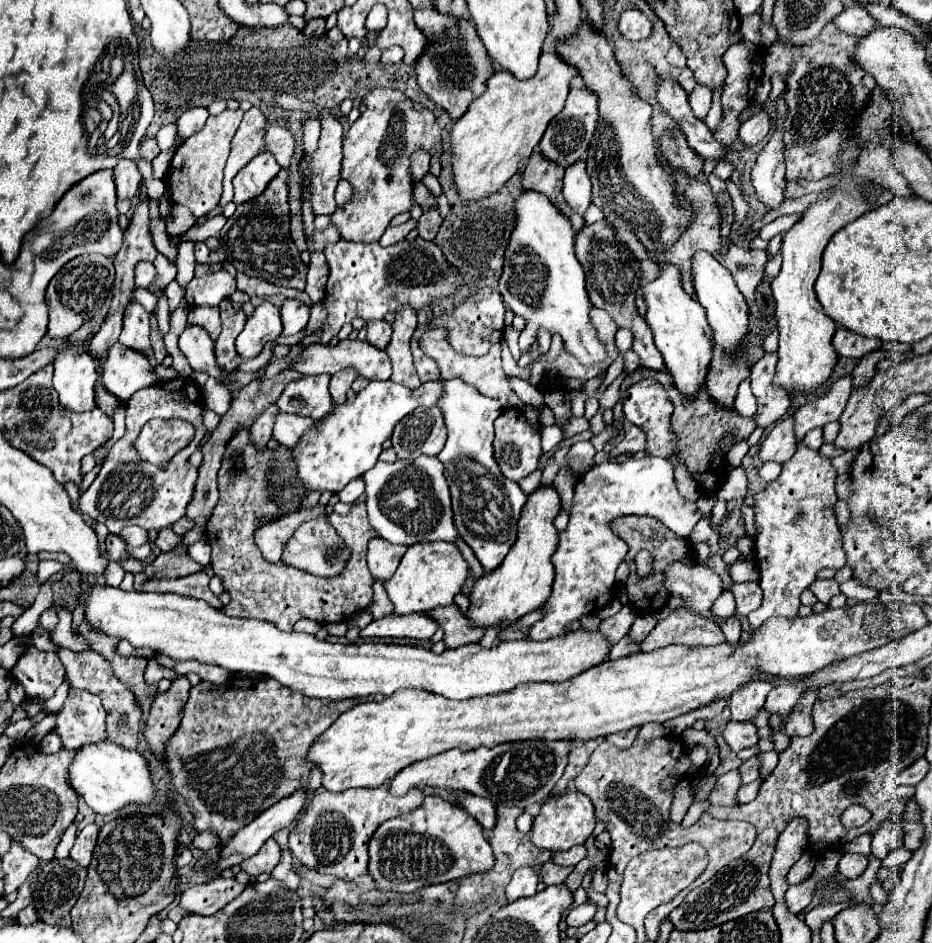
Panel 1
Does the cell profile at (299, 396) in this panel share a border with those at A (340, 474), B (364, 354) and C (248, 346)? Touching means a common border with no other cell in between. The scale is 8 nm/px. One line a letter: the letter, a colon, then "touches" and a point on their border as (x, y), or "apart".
A: touches (325, 416)
B: touches (318, 374)
C: apart

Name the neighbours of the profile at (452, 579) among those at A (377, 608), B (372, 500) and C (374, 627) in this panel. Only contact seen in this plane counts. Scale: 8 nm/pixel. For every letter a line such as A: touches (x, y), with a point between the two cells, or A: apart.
A: touches (388, 598)
B: touches (430, 541)
C: touches (410, 614)

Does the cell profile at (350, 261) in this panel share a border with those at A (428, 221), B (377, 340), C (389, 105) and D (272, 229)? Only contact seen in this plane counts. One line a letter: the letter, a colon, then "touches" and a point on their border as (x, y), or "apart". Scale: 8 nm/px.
A: touches (424, 239)
B: touches (375, 319)
C: touches (358, 241)
D: apart

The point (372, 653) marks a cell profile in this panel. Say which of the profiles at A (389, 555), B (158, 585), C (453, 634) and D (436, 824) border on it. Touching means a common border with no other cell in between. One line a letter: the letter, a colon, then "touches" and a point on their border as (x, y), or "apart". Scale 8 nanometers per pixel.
A: apart
B: touches (184, 596)
C: touches (462, 645)
D: apart

